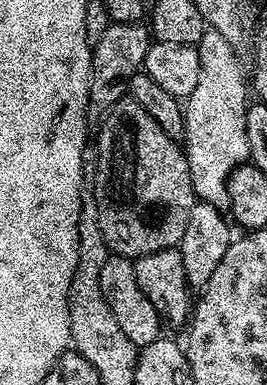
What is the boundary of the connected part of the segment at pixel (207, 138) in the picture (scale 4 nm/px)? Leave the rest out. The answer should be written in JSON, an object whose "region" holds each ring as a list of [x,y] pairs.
{"region":[[[215,29],[205,30],[200,38],[198,50],[201,69],[198,85],[183,104],[184,129],[182,146],[189,163],[189,179],[192,182],[195,198],[201,203],[209,203],[221,209],[228,205],[228,178],[236,167],[249,162],[250,141],[246,137],[246,113],[250,106],[250,87],[246,82],[246,71],[240,68],[240,59],[236,56],[233,40],[221,35]]]}

